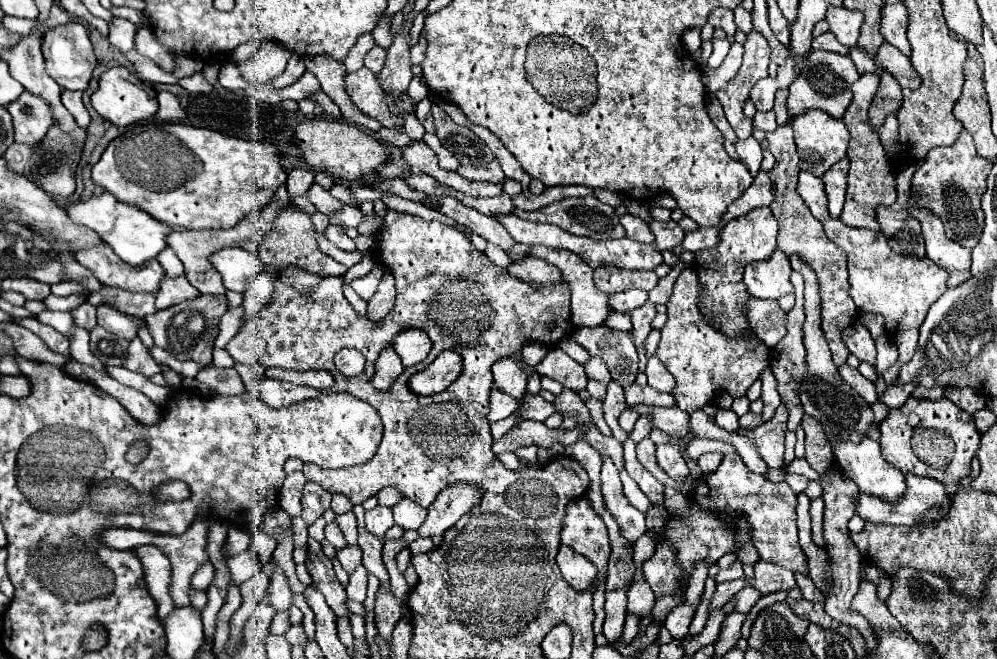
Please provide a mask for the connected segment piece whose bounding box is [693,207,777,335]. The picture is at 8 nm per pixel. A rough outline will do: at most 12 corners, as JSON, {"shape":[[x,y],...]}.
{"shape":[[769,207],[733,219],[697,251],[701,311],[725,335],[747,333],[743,269],[775,251]]}

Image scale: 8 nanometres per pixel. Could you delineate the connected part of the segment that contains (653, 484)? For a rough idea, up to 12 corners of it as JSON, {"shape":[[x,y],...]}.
{"shape":[[627,439],[625,469],[651,499],[653,505],[665,501],[663,485],[639,465],[635,443]]}

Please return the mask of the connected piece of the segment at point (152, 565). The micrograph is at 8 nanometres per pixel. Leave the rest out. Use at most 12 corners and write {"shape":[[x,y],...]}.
{"shape":[[138,547],[145,581],[165,624],[175,608],[169,595],[171,561],[153,547]]}

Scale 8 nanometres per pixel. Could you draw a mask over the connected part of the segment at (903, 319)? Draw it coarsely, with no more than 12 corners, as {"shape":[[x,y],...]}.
{"shape":[[801,171],[797,191],[845,251],[849,295],[883,315],[897,383],[947,271],[897,255],[881,231],[827,213],[821,177]]}

